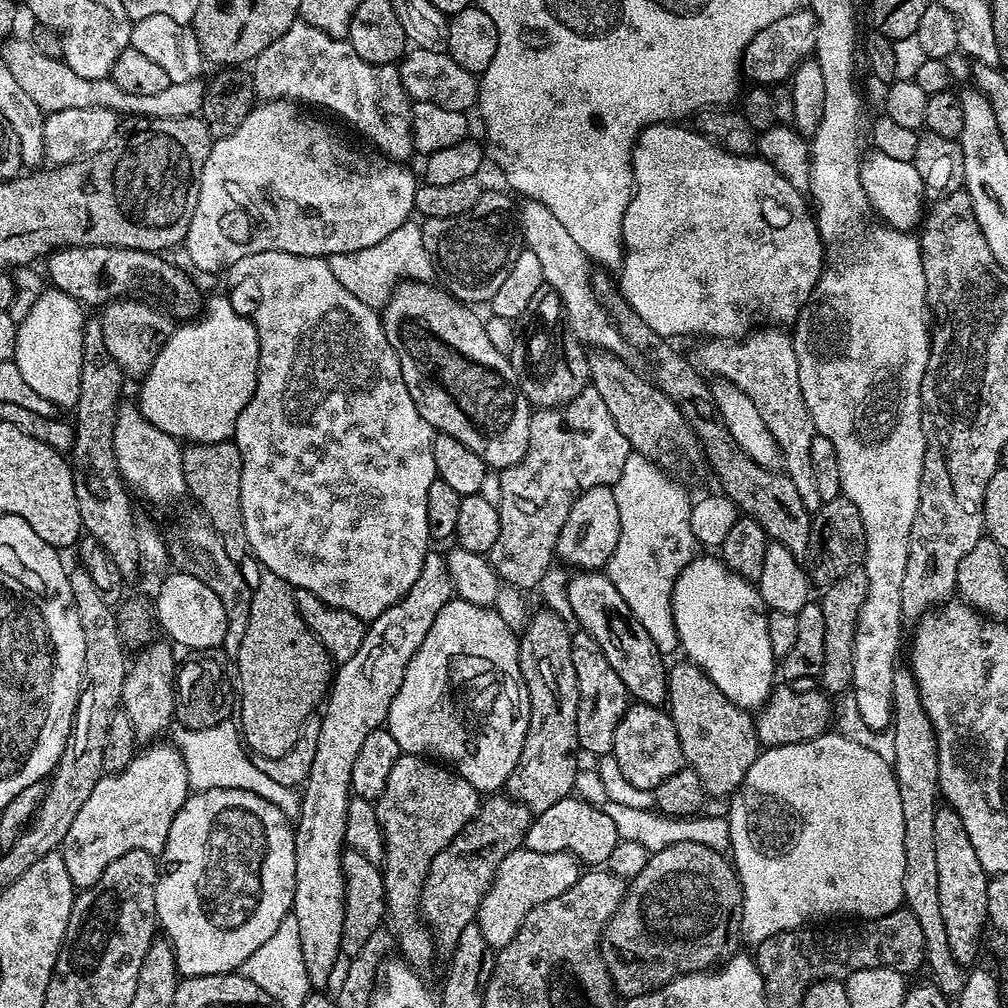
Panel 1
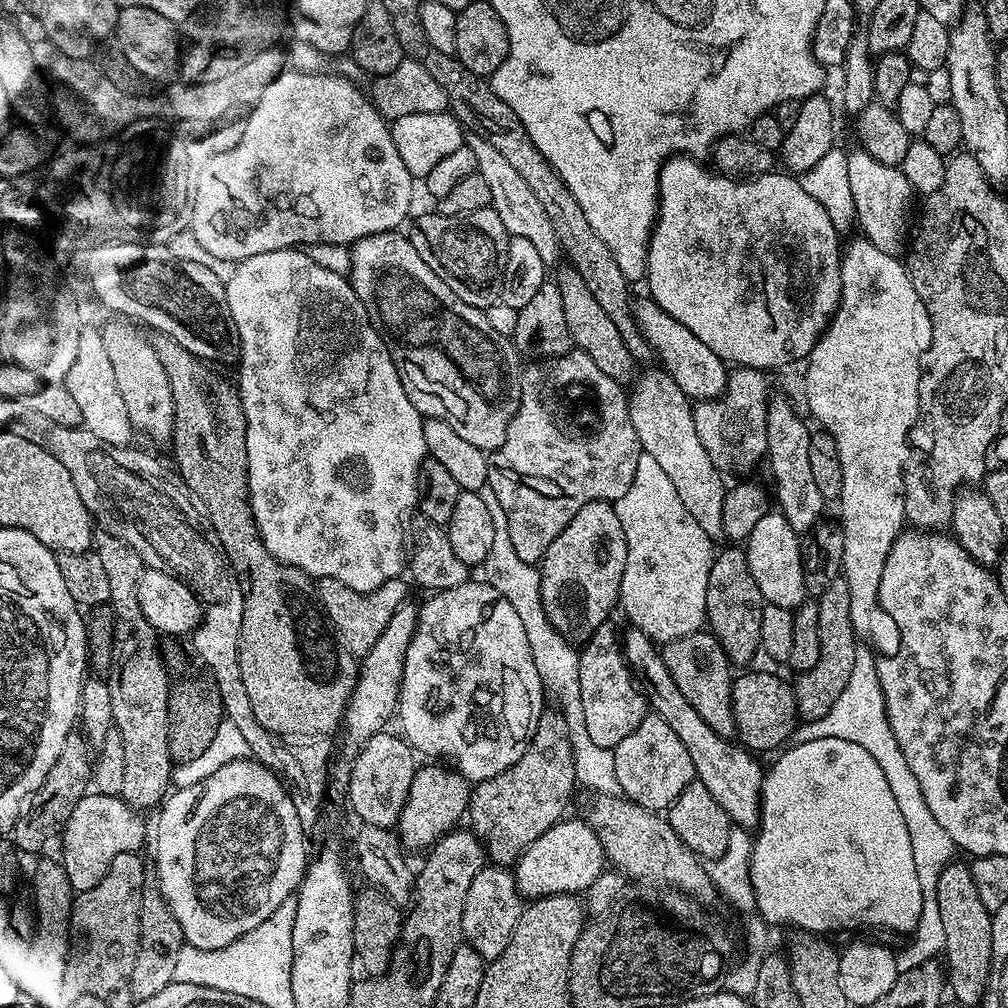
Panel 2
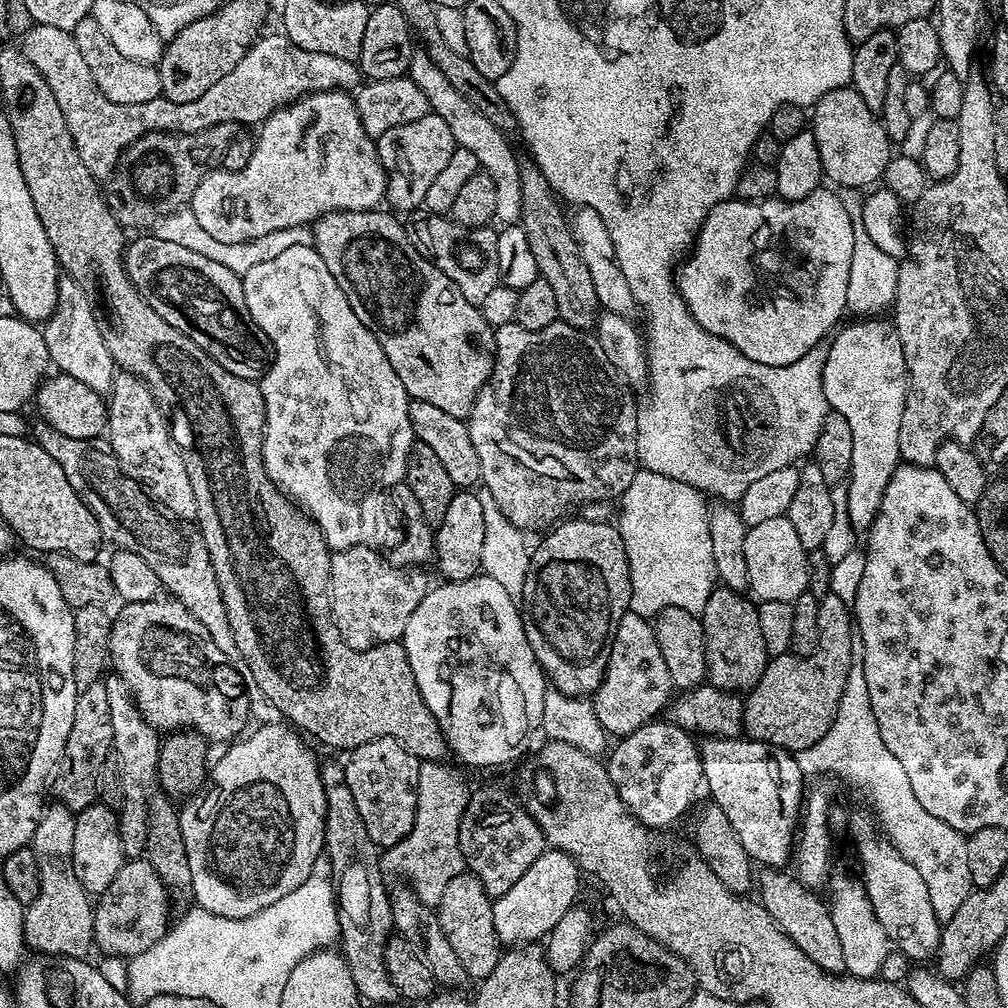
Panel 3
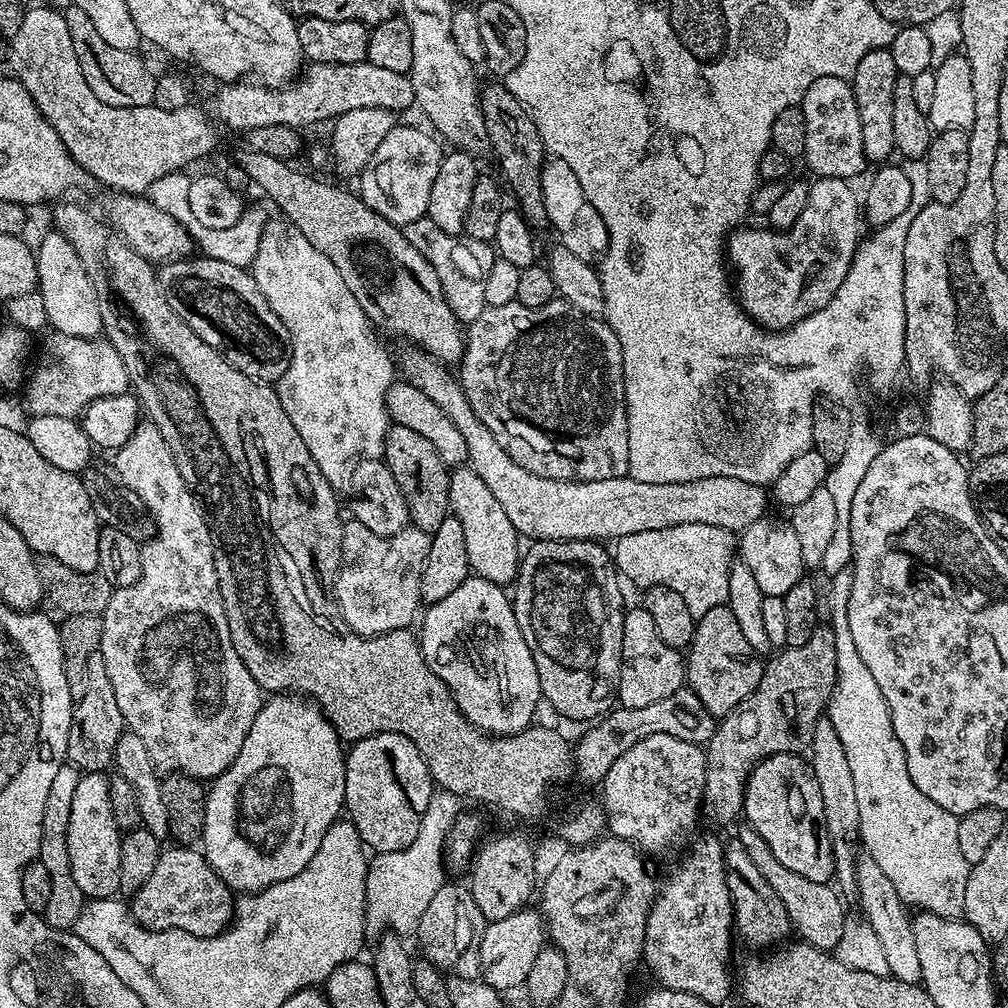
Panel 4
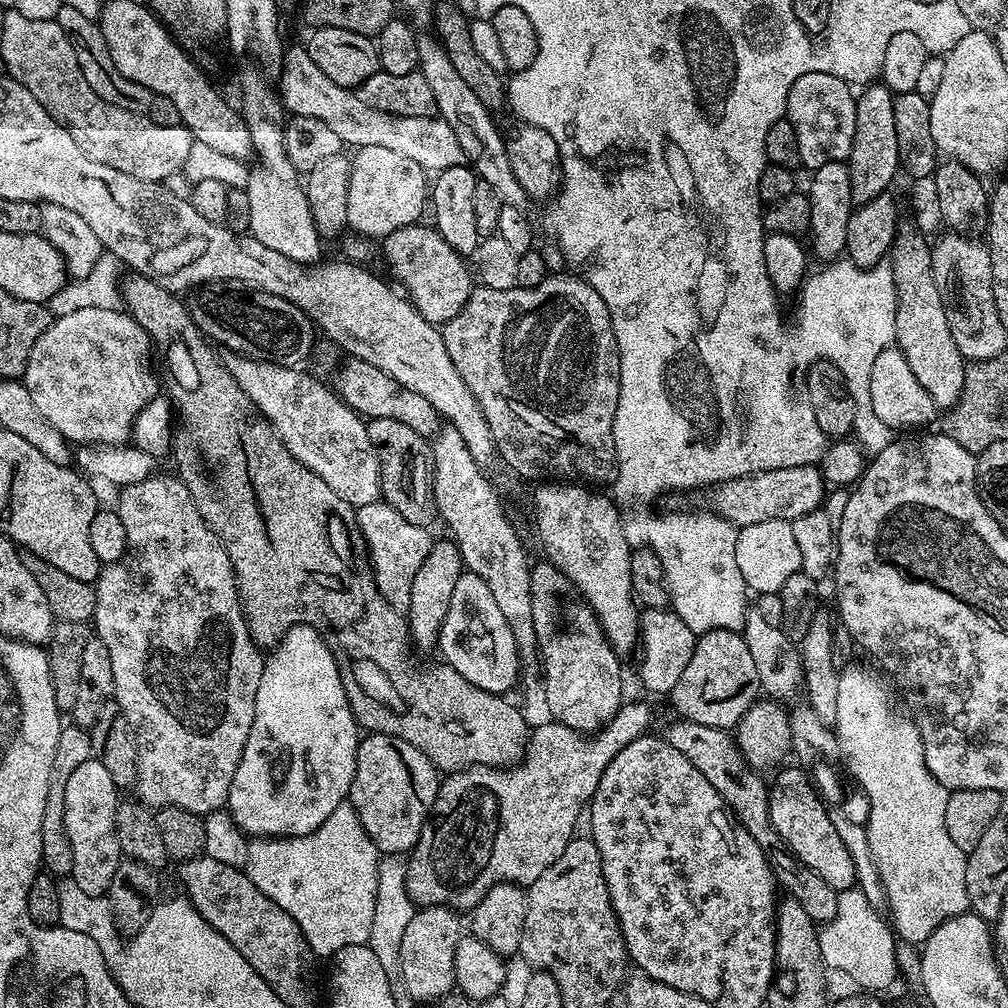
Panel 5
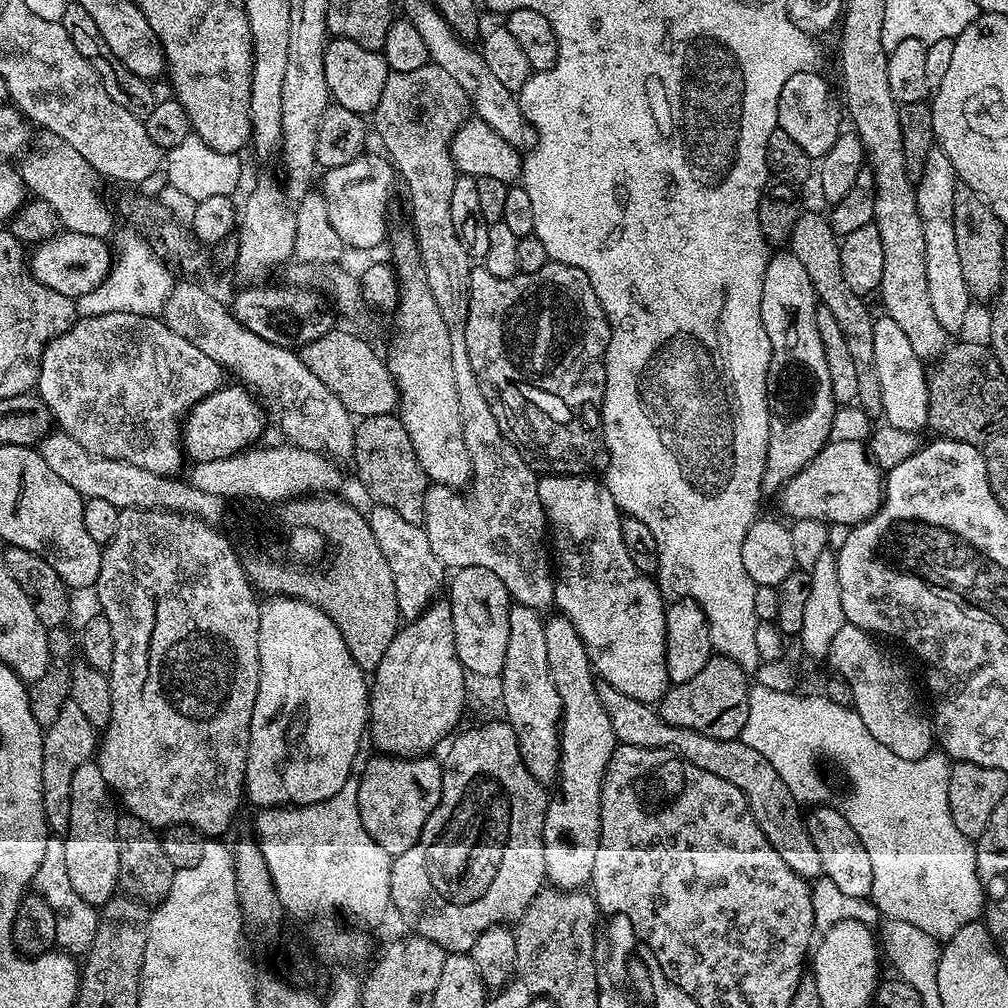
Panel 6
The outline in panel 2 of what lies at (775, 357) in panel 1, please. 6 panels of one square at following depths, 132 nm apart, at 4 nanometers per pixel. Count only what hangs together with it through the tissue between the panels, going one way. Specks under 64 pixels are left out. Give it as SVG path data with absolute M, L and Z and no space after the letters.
M773 395L768 401L768 455L767 463L772 463L772 480L776 483L776 496L774 492L774 500L778 503L778 511L784 515L786 522L790 522L790 526L797 534L807 534L811 532L812 527L819 524L825 515L824 508L826 502L822 498L822 493L818 491L818 485L814 482L814 477L810 471L810 438L812 432L810 428L804 425L804 420L798 413L792 409L792 404L784 396Z

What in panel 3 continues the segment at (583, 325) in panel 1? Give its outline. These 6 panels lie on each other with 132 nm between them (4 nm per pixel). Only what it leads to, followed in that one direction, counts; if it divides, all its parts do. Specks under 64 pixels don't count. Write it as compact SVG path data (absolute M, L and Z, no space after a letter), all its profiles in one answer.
M413 51L407 75L411 76L413 82L422 90L422 94L426 94L431 115L442 118L442 122L450 126L450 134L454 134L456 147L470 150L470 154L478 158L481 169L486 174L490 174L490 178L494 178L498 201L496 220L501 225L517 223L522 214L522 182L520 181L520 160L512 149L511 142L508 141L511 139L501 132L498 126L494 126L490 118L478 114L478 110L474 110L474 106L470 106L470 102L466 102L466 98L462 98L458 90L454 90L446 74L442 74L442 70L434 66L427 52Z

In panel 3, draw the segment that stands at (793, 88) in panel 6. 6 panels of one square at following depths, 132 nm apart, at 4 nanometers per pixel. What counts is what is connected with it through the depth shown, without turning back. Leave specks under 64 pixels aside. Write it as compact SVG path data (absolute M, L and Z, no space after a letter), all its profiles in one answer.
M839 88L822 94L822 98L810 112L810 131L814 134L814 140L818 142L818 156L822 158L822 170L825 177L833 185L843 188L857 188L868 190L879 185L884 179L884 171L894 155L894 141L889 138L884 129L884 123L879 115L866 106L862 100L862 94L858 94L855 88Z

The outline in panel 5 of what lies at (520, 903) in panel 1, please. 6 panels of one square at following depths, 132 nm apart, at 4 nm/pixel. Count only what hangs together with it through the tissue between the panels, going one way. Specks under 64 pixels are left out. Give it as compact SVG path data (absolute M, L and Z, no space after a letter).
M434 906L416 910L406 932L402 937L401 949L398 950L400 959L402 982L405 983L409 996L417 1002L432 1000L439 1002L442 997L453 991L454 978L454 950L458 950L458 942L462 935L460 920L451 908Z

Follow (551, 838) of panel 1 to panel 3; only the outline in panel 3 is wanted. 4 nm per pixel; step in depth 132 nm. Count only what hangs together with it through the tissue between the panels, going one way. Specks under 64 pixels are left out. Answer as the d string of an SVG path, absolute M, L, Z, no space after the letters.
M546 850L536 859L534 866L506 890L506 894L495 897L492 901L494 910L494 928L496 937L504 946L519 946L540 942L549 932L558 926L562 914L570 910L577 903L580 892L580 876L582 869L576 861L565 852Z

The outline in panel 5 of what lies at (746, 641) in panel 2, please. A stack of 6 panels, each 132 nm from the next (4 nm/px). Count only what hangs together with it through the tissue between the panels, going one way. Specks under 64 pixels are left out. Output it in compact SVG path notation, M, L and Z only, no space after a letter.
M712 629L698 636L694 654L686 670L682 670L670 700L676 707L677 717L702 722L702 726L732 730L746 710L756 703L761 692L758 669L754 667L754 657L746 647L743 635L730 629Z

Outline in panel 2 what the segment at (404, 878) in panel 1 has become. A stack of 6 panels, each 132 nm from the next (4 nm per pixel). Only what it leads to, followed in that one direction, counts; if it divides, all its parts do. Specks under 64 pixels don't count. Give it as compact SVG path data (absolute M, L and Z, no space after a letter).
M428 762L425 768L424 765L417 767L414 782L410 782L406 806L402 806L402 814L394 825L401 844L408 850L431 849L437 840L459 825L456 823L460 819L465 819L469 795L470 781L455 768L440 762Z

